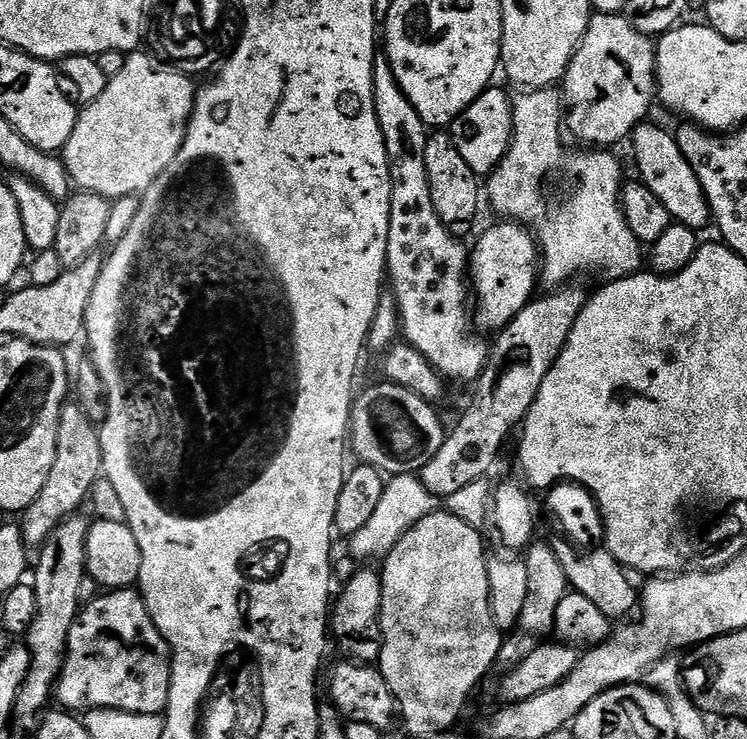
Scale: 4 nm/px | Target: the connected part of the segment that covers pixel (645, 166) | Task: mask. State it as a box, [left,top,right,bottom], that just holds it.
[630,123,712,230]

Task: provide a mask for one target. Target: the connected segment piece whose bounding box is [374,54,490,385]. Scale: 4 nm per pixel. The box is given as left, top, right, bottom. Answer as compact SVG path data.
M383 54L377 55L374 62L374 106L378 114L378 126L382 126L382 138L386 142L386 154L390 162L390 182L392 183L390 186L390 234L388 235L388 267L386 269L386 276L390 281L391 295L396 297L396 305L400 311L400 326L403 339L411 344L413 348L419 350L436 368L436 371L447 377L449 381L457 380L460 384L469 383L468 385L471 385L479 380L480 376L484 373L484 367L488 364L490 344L489 341L484 341L487 339L483 335L477 334L475 331L472 331L473 333L468 332L468 324L470 328L470 252L466 244L464 248L463 242L458 237L451 236L448 233L451 232L449 225L444 224L442 218L438 218L438 210L434 210L434 202L430 198L428 171L426 170L426 142L430 132L422 122L422 118L418 118L418 110L414 110L414 106L410 106L406 94L402 94L402 86L398 86L398 78L394 78L394 70L390 66L388 57Z

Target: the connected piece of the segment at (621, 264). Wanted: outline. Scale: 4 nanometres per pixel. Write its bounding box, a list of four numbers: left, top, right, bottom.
[486,88,642,286]

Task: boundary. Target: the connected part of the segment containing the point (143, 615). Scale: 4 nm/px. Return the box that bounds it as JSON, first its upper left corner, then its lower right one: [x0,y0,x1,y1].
[54,587,170,716]

